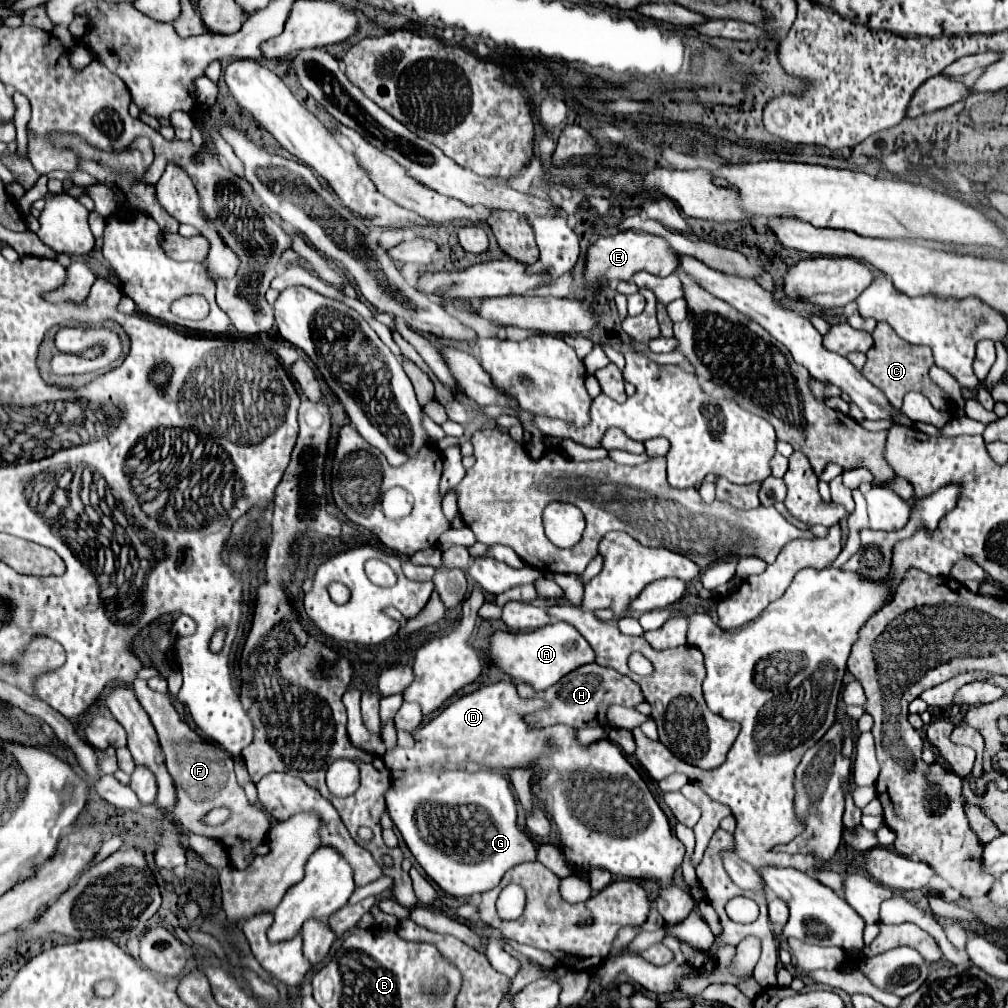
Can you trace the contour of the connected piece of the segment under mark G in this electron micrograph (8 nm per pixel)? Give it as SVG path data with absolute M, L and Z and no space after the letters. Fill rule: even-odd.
M459 769L435 773L407 773L403 779L393 781L385 799L387 811L417 863L443 891L453 897L485 893L499 885L499 879L513 865L537 860L537 848L533 840L517 825L517 805L509 781L501 773L487 769L481 769L477 773L467 773Z

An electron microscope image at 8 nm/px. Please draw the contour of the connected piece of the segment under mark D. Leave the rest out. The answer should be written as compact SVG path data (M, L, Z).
M511 681L485 685L453 701L413 733L421 747L411 749L411 763L407 765L411 765L411 769L431 765L455 767L473 761L499 771L531 767L531 793L545 803L547 815L551 815L559 827L557 845L565 853L571 869L581 873L603 867L623 877L655 879L663 885L655 905L665 927L681 923L695 907L695 899L687 891L671 887L673 873L683 863L685 845L671 833L665 813L641 775L609 739L581 745L577 731L569 725L531 731L523 721L519 703L521 699Z

